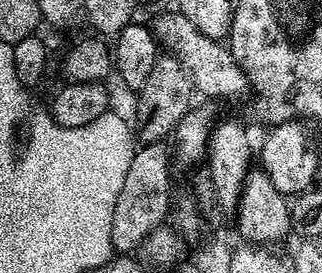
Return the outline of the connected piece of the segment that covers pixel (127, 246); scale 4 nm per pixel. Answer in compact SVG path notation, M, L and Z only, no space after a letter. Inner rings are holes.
M164 143L160 144L141 144L140 147L134 151L133 157L131 158L131 166L127 170L127 175L123 177L123 186L119 189L119 198L115 202L115 214L111 214L111 242L113 243L114 253L117 254L133 254L144 245L145 241L149 239L152 232L157 231L158 228L162 227L166 223L165 215L169 212L169 156L171 160L171 152L165 149Z

